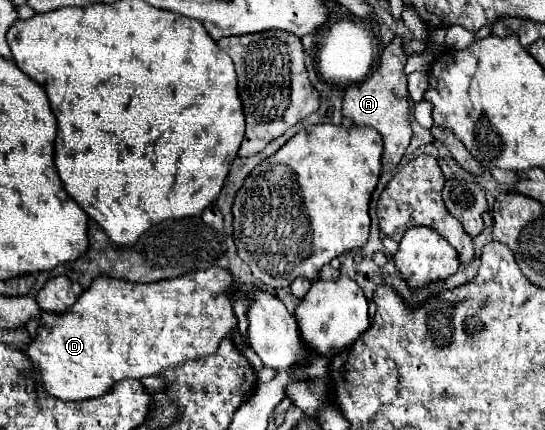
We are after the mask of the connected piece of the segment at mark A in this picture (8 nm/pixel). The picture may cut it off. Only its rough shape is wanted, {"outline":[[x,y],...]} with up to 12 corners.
{"outline":[[402,38],[344,92],[342,116],[384,140],[382,170],[410,144]]}

